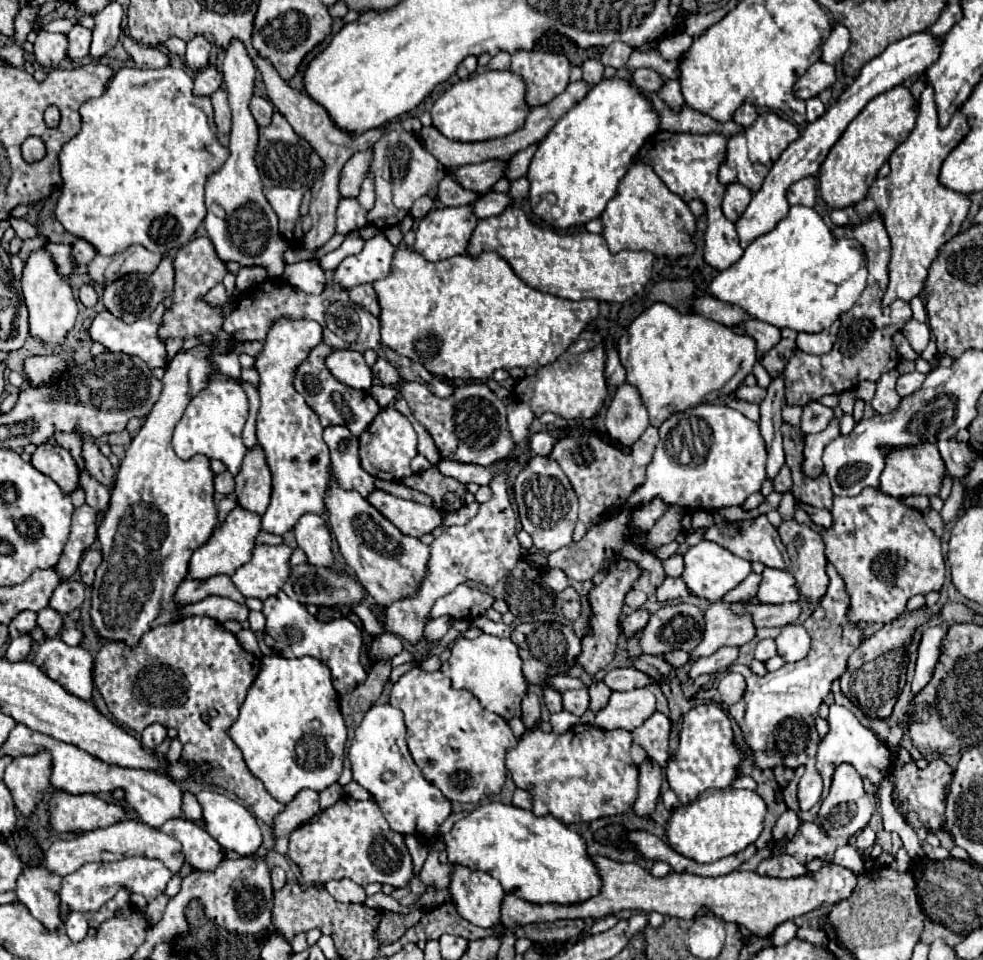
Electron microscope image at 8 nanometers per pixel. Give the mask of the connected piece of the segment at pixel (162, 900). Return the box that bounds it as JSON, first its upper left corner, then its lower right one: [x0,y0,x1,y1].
[146,893,168,925]

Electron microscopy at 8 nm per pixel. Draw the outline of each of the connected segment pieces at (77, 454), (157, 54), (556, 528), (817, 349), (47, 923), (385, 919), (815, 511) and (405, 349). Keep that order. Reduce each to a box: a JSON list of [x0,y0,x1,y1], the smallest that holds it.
[[54,433,84,471],[124,37,170,69],[514,457,578,553],[796,329,834,355],[16,867,62,931],[376,911,422,943],[796,499,832,527],[372,247,598,381]]

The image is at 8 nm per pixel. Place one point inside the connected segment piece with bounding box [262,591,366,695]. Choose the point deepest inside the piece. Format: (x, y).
(337, 644)

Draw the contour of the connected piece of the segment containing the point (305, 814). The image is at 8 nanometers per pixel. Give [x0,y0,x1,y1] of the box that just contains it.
[272,789,320,855]

